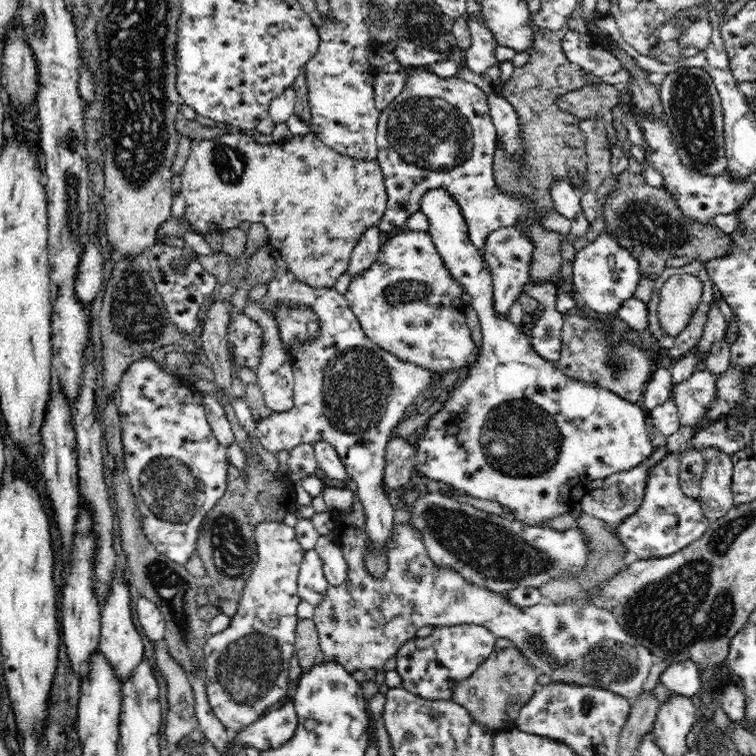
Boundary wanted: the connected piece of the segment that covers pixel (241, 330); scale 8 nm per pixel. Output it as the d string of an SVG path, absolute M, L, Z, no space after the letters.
M240 313L228 324L228 348L233 348L235 360L241 368L256 370L262 356L263 330L246 313Z

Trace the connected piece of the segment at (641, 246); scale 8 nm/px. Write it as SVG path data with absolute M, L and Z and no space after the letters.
M623 171L616 186L603 204L604 231L625 248L640 266L640 277L663 279L666 260L674 256L687 256L706 263L709 259L728 256L734 248L732 237L714 224L702 224L682 214L675 198L663 187L652 187L642 173Z

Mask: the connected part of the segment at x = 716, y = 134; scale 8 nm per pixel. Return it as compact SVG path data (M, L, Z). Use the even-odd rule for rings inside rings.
M681 67L660 84L663 118L678 147L680 160L688 169L716 176L727 168L723 130L723 106L712 76L700 68Z

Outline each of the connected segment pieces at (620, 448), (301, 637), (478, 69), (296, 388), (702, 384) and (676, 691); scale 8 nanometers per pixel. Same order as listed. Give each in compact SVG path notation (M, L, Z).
M441 188L428 190L422 196L420 211L428 217L428 233L432 235L444 265L472 296L470 304L479 316L483 335L481 351L472 359L462 380L449 391L442 409L416 435L415 471L464 492L464 495L497 502L507 508L512 513L511 519L517 522L544 527L548 520L572 511L581 503L595 480L633 470L652 456L656 447L648 436L648 416L637 403L624 400L607 388L564 375L554 362L542 358L534 350L524 325L499 317L494 308L491 273L482 250L469 239L460 207L448 192Z
M299 620L297 623L295 651L302 672L308 672L321 658L319 636L313 620Z
M476 14L470 16L468 28L472 35L472 42L470 47L463 52L463 66L473 73L482 75L489 68L499 65L495 50L499 44L494 34L483 24L483 19Z
M277 257L278 261L274 264L275 267L275 278L270 281L270 284L267 285L267 293L261 298L259 301L259 305L267 312L274 312L276 310L276 306L280 306L280 304L297 304L297 306L309 306L317 319L319 320L319 333L317 337L310 339L309 341L304 341L303 343L293 344L293 408L287 410L286 412L274 412L270 413L269 417L265 419L255 421L255 436L258 437L259 442L261 442L262 446L268 452L278 452L280 450L287 450L290 452L292 448L298 446L298 444L302 444L303 442L307 443L315 443L318 441L324 441L330 443L340 455L341 461L345 464L345 470L347 471L347 476L356 482L358 485L358 491L356 492L358 499L362 502L363 508L366 512L367 523L364 526L365 532L371 544L369 545L369 554L364 557L364 565L366 565L366 569L368 572L372 573L374 577L381 577L388 568L387 566L387 557L386 557L386 546L388 546L388 542L392 540L392 534L394 534L394 499L395 496L391 495L390 492L385 490L384 485L384 468L386 467L385 454L388 441L390 440L391 433L394 431L394 428L397 427L397 424L400 423L404 418L404 412L408 410L408 406L417 400L420 394L423 394L427 388L427 385L431 381L431 376L434 372L431 370L426 370L425 368L420 368L417 364L412 364L411 362L406 362L405 360L400 360L397 356L390 354L387 350L380 348L375 342L372 342L370 338L365 335L365 332L362 330L360 326L360 321L358 321L358 317L354 314L354 311L350 308L348 301L344 295L341 295L335 288L314 288L309 284L304 284L302 282L298 282L298 280L294 279L294 275L290 273L290 269L285 266L285 263Z
M694 371L684 382L676 384L671 394L676 407L678 407L679 421L681 426L691 426L700 424L708 408L712 406L712 400L716 400L716 376L711 371Z
M692 660L670 664L662 672L662 676L658 678L659 682L672 694L684 697L694 696L694 694L700 693L704 689L703 673Z

